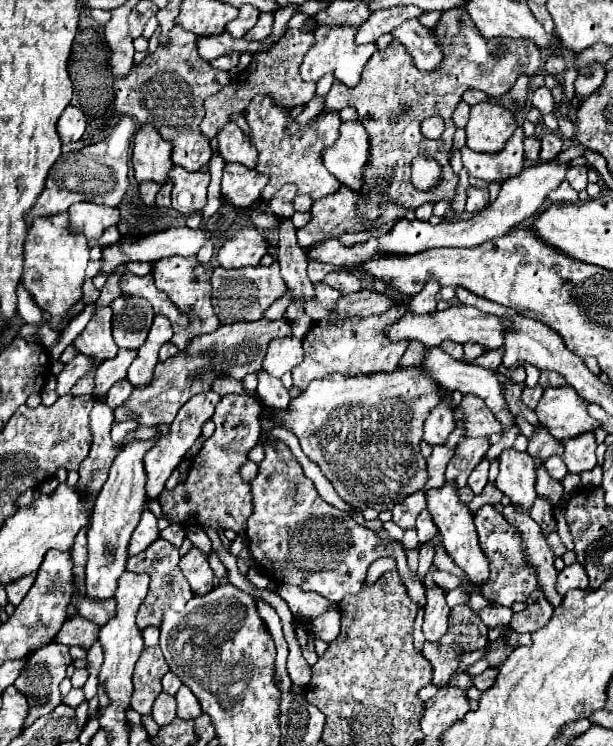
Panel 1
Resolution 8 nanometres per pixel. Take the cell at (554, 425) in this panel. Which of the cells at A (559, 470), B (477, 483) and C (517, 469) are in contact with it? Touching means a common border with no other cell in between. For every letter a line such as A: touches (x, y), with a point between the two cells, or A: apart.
A: apart
B: apart
C: apart

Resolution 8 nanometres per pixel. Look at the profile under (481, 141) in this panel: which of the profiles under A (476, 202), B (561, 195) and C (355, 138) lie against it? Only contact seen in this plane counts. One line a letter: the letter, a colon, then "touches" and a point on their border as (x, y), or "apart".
A: apart
B: apart
C: apart

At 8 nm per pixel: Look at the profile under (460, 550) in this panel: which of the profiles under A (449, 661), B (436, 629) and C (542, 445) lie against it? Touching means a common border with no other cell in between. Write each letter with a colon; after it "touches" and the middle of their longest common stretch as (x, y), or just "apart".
A: apart
B: apart
C: apart

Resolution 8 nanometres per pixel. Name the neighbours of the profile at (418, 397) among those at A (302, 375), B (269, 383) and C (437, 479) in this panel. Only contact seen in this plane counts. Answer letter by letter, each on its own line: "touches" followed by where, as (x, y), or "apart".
A: touches (349, 375)
B: touches (280, 408)
C: touches (426, 473)

